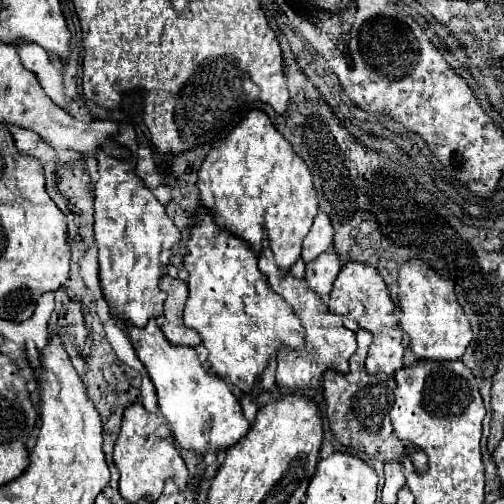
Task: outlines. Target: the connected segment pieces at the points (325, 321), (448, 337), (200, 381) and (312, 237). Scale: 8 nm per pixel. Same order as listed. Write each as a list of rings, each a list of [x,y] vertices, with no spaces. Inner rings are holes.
[[[267,235],[261,243],[261,253],[259,253],[259,269],[267,275],[271,287],[275,293],[279,293],[295,311],[295,315],[301,321],[301,327],[305,329],[305,347],[303,349],[279,349],[277,351],[277,359],[279,359],[279,371],[277,371],[277,383],[287,387],[287,389],[309,389],[309,387],[319,387],[323,373],[333,367],[339,373],[347,373],[349,371],[349,359],[357,349],[355,343],[355,333],[347,327],[343,327],[341,315],[331,313],[327,309],[327,305],[323,303],[323,299],[309,289],[305,279],[295,279],[291,273],[279,271],[279,267],[275,267],[273,261],[273,253],[269,249],[269,241]]]
[[[409,259],[399,267],[397,275],[397,299],[401,307],[401,327],[409,335],[409,345],[417,359],[445,361],[445,359],[461,359],[469,341],[471,341],[471,325],[459,305],[453,283],[439,275],[433,267],[429,267],[421,259]]]
[[[149,319],[145,327],[125,325],[125,331],[139,361],[155,385],[161,415],[167,419],[175,439],[185,449],[199,453],[227,449],[249,431],[249,421],[243,417],[241,403],[231,393],[229,385],[203,367],[193,347],[171,345],[155,319]],[[209,435],[213,435],[213,445],[209,445]]]
[[[319,211],[309,235],[303,241],[301,257],[305,261],[309,261],[309,259],[315,259],[317,255],[321,255],[323,251],[329,251],[331,247],[333,247],[333,225],[331,225],[331,219],[327,217],[327,213]]]

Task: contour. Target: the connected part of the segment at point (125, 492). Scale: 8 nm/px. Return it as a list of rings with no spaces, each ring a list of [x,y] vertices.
[[[133,403],[123,413],[121,431],[113,449],[113,463],[119,469],[119,493],[129,503],[137,503],[149,495],[153,501],[161,495],[165,479],[175,479],[179,487],[187,485],[189,471],[173,443],[157,435],[157,415],[149,413],[141,403]]]

